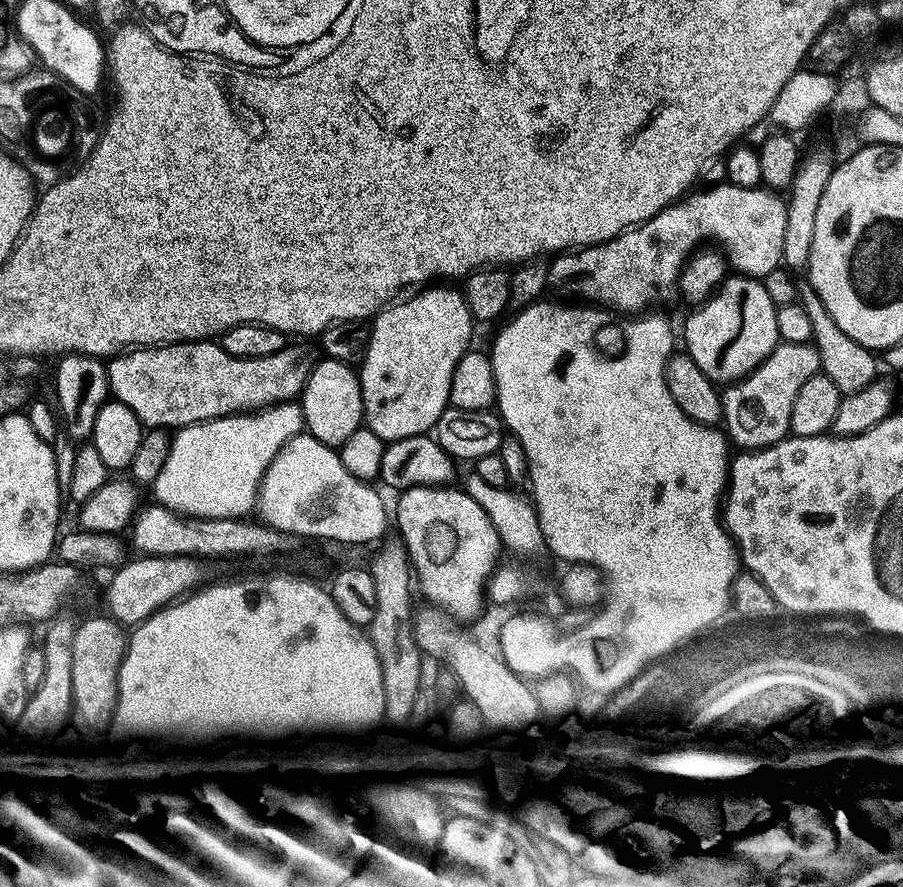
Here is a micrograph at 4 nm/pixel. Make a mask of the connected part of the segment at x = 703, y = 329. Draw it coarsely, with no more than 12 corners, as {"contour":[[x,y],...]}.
{"contour":[[767,279],[725,283],[686,333],[717,385],[780,340]]}

